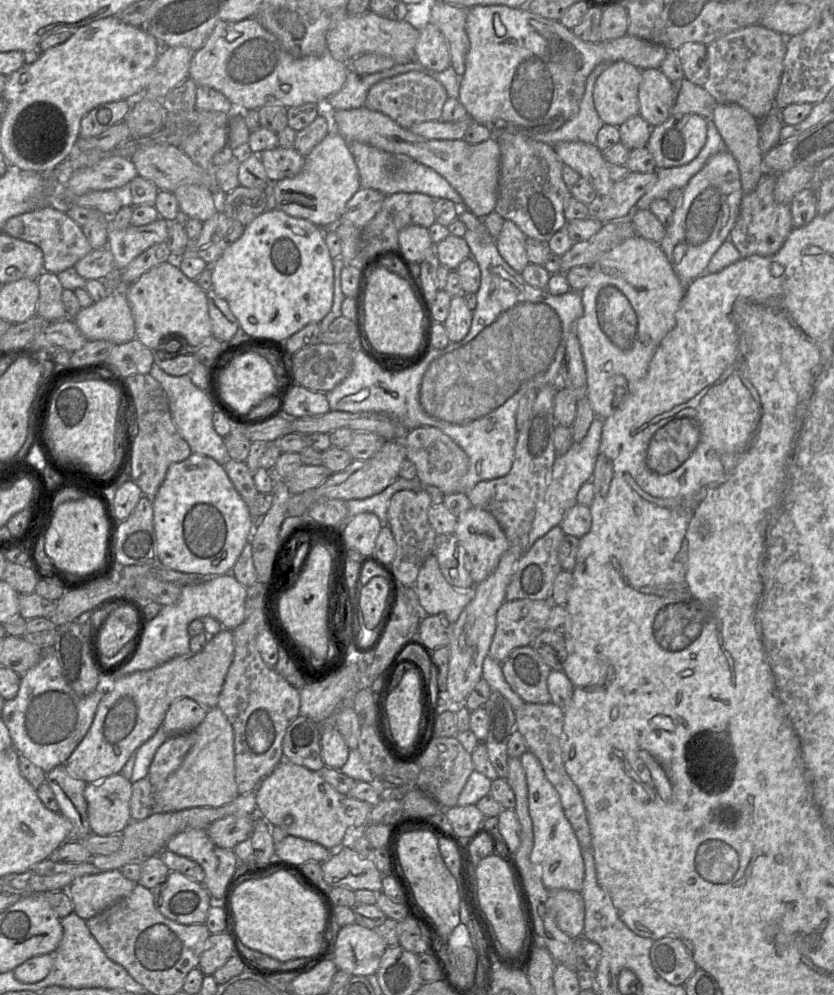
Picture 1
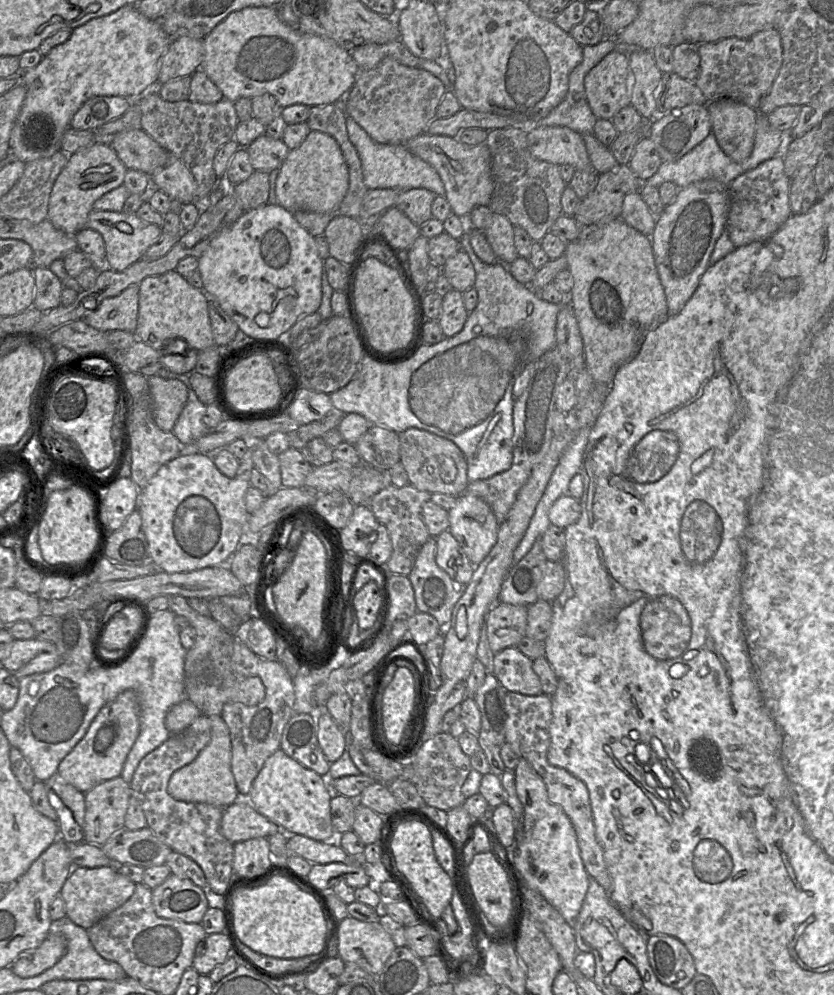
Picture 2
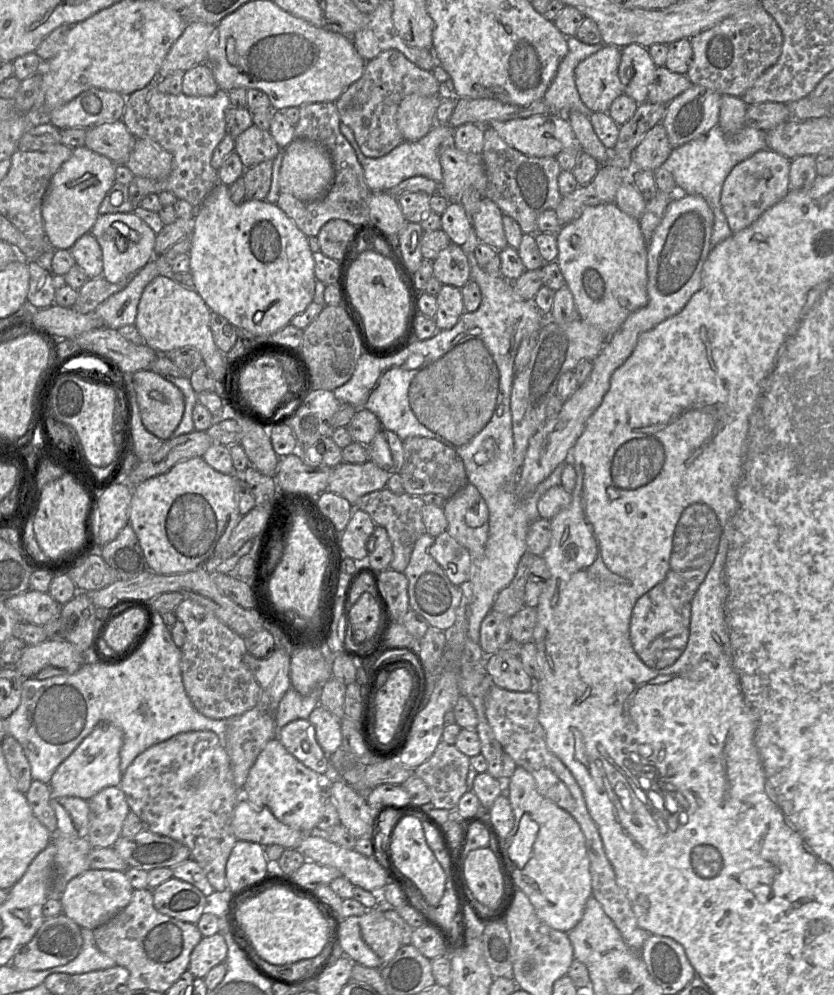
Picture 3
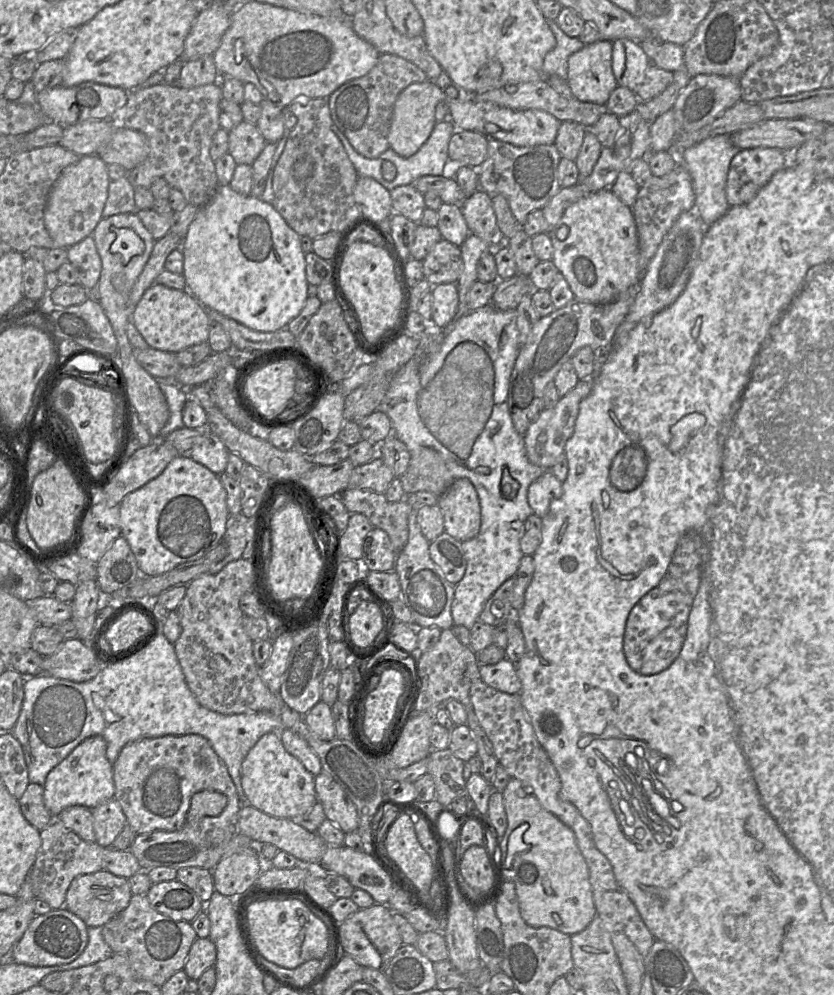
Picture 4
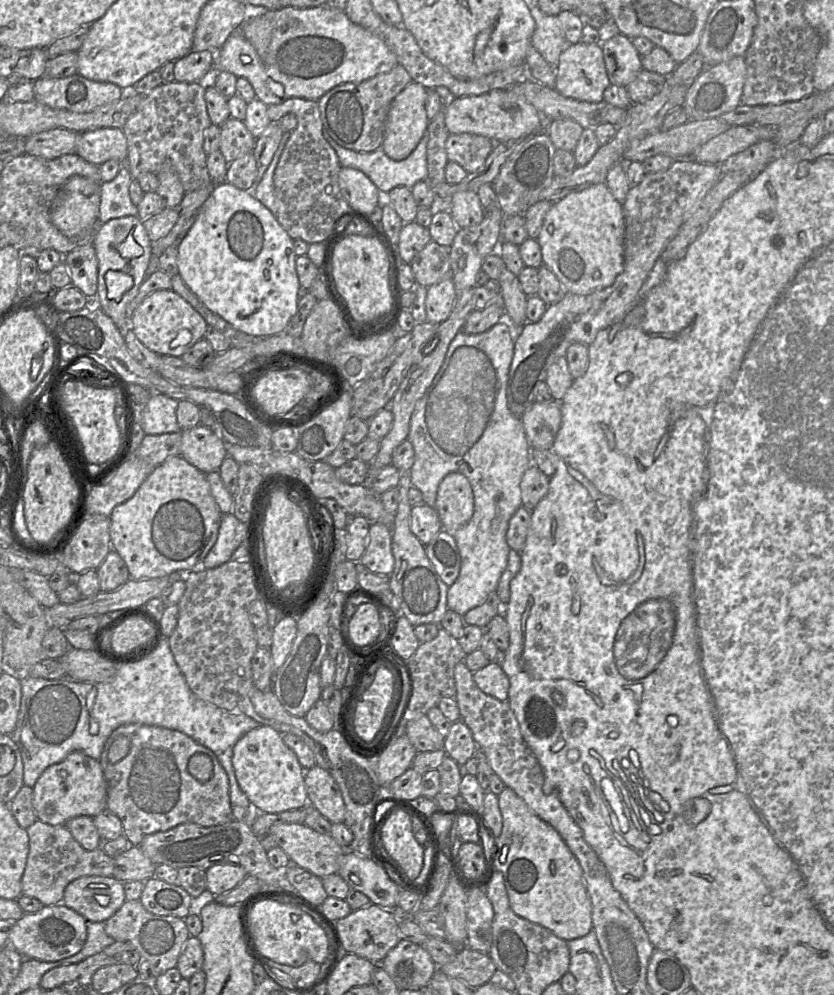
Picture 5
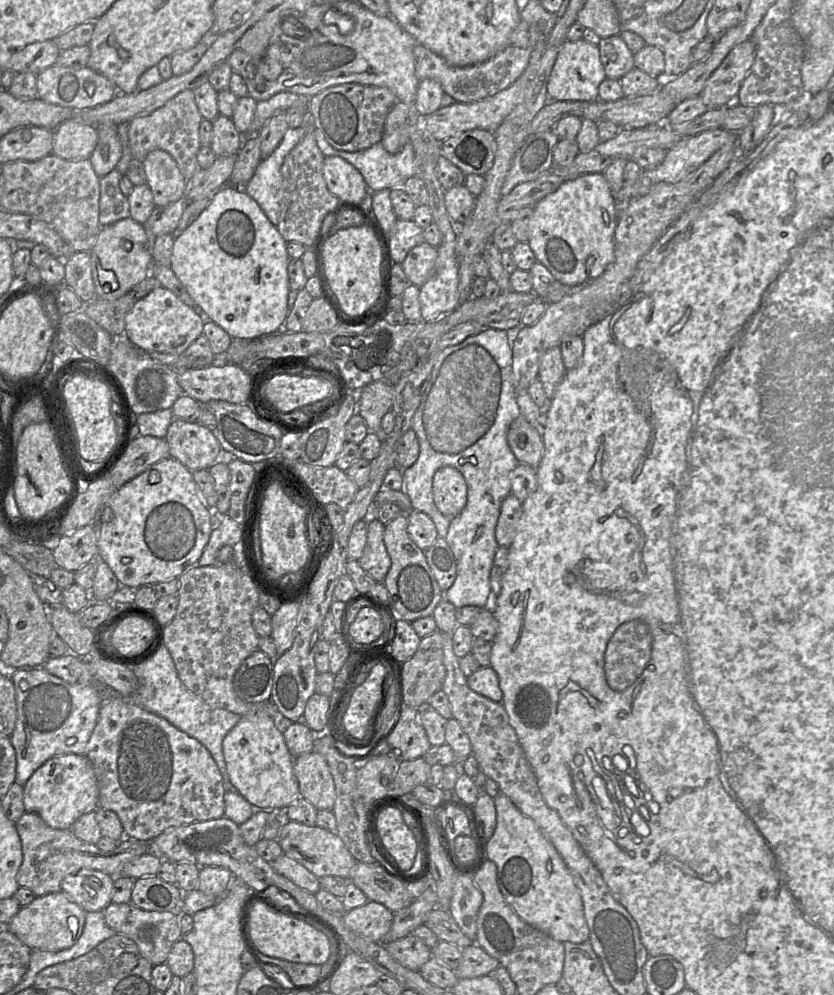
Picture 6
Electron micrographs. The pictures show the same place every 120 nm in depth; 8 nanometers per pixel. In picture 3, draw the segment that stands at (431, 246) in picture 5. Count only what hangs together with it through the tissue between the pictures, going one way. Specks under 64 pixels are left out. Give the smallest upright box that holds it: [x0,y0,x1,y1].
[433,243,471,289]

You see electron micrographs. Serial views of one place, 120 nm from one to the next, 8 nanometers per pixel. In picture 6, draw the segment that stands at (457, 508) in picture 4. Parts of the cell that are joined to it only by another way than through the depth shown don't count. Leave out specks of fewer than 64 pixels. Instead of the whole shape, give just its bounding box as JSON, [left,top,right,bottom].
[433,466,467,518]

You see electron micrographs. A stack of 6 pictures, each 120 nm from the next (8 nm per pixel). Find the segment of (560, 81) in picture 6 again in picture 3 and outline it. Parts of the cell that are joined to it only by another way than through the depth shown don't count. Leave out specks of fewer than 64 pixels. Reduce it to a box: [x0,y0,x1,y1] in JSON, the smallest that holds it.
[575,45,624,112]

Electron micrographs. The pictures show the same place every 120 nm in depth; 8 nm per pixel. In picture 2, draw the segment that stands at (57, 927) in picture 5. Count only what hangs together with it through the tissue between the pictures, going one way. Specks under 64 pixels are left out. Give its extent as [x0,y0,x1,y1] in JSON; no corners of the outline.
[11,931,65,978]

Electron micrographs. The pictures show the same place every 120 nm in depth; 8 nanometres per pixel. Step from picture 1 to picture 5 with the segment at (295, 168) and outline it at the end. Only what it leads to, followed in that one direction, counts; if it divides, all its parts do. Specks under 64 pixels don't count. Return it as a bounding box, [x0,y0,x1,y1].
[220,119,256,165]

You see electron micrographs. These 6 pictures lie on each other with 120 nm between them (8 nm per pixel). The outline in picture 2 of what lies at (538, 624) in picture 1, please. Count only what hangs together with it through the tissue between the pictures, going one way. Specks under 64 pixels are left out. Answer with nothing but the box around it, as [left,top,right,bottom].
[486,602,527,653]

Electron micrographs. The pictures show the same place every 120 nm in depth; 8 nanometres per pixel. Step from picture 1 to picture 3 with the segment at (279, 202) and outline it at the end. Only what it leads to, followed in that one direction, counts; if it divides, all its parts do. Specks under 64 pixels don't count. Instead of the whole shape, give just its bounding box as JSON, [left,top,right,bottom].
[279,139,335,202]

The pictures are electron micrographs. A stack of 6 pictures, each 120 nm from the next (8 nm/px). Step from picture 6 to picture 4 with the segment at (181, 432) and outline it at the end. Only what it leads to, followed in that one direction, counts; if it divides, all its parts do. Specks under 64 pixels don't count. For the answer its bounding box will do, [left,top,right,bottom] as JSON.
[189,434,229,474]

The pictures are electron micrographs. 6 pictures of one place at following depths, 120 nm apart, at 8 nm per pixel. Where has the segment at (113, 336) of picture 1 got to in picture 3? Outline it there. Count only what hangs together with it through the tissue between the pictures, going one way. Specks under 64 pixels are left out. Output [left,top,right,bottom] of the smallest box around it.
[95,255,160,330]

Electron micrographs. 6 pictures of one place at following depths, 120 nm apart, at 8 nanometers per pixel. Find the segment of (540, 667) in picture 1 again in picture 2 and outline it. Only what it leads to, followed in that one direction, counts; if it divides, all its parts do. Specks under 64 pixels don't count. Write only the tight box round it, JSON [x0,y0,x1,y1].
[491,646,542,696]

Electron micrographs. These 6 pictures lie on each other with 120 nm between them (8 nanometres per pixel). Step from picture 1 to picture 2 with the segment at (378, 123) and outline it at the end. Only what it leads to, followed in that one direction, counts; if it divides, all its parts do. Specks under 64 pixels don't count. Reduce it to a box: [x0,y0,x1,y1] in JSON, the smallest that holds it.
[402,133,494,217]

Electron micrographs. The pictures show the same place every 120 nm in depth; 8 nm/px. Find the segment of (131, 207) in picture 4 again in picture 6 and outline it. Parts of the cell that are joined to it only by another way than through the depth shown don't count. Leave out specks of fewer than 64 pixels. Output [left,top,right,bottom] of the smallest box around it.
[99,169,130,227]

